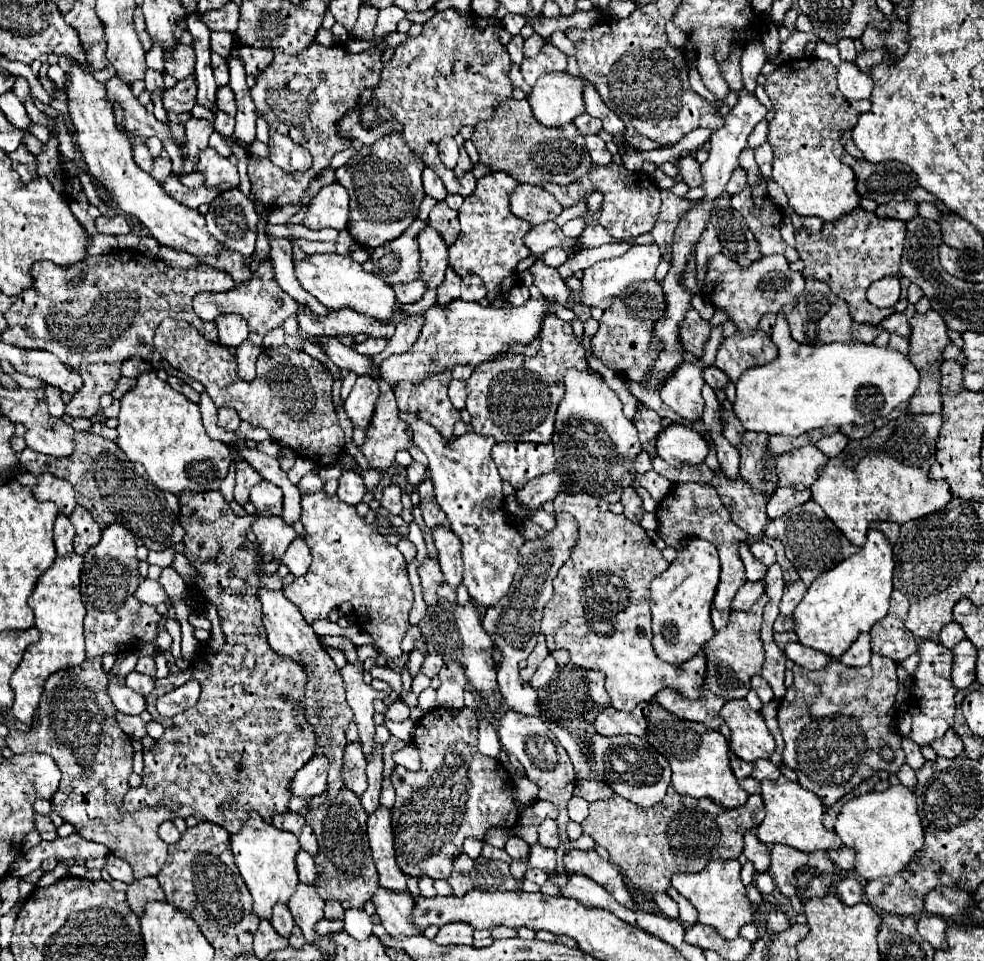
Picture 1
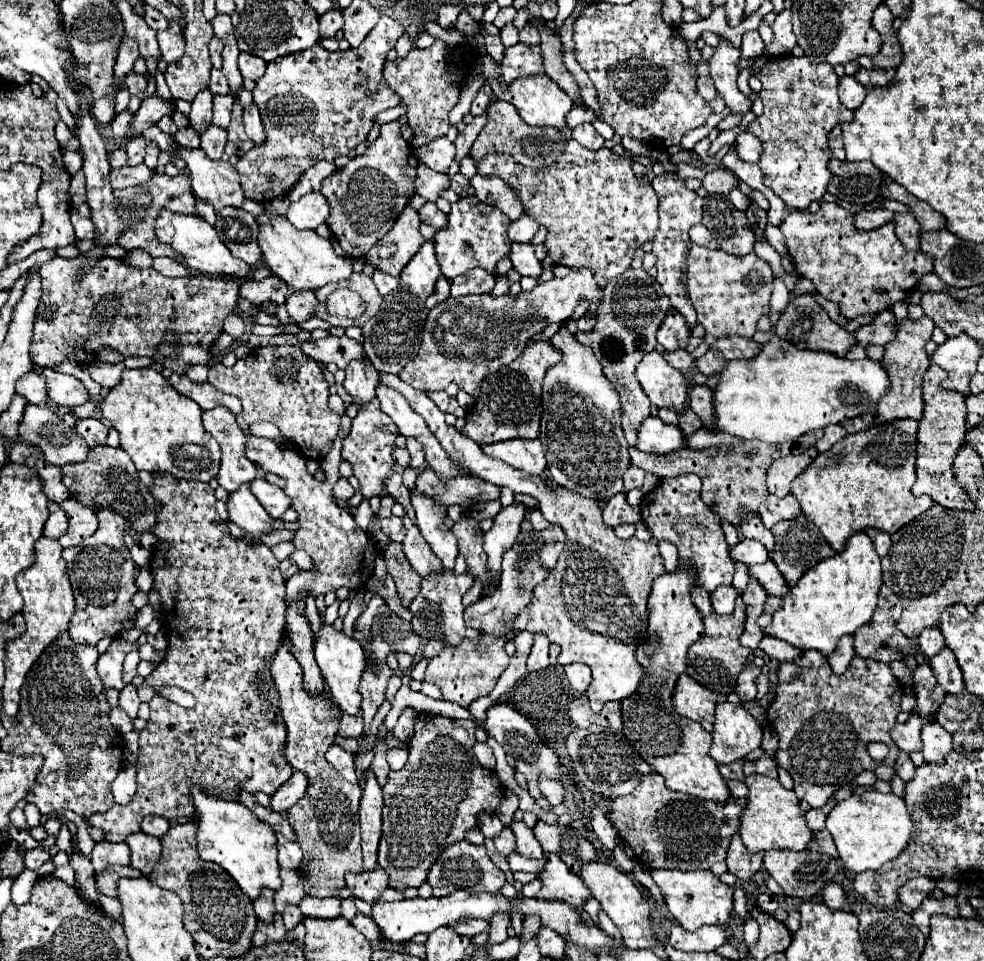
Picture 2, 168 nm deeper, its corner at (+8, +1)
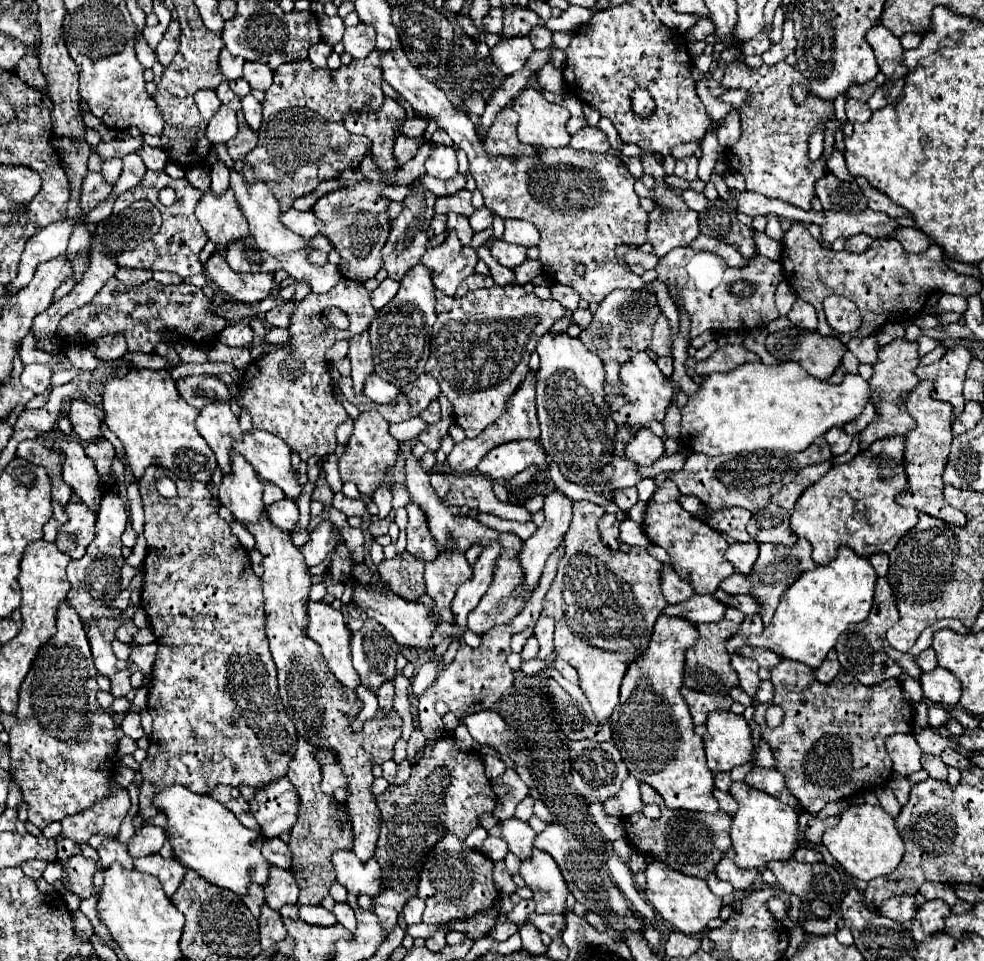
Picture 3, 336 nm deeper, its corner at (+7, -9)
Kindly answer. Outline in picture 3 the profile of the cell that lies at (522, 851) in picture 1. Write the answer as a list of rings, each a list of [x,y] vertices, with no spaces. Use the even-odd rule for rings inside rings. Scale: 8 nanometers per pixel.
[[[487,836],[485,842],[483,842],[483,846],[481,846],[481,852],[483,852],[489,860],[493,860],[493,862],[503,860],[505,854],[507,854],[507,842],[505,842],[503,838]]]

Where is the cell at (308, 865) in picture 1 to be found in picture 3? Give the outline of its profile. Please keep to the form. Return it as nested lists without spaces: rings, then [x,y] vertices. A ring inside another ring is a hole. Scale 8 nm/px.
[[[275,838],[275,840],[267,840],[261,848],[263,856],[267,862],[279,866],[279,868],[287,868],[291,866],[291,850],[287,848],[287,844],[281,840],[281,838]]]

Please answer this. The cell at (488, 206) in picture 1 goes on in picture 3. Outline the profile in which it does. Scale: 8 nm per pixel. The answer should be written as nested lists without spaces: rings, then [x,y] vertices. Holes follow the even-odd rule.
[[[447,230],[447,240],[437,248],[429,248],[421,258],[421,264],[431,272],[435,288],[445,296],[453,296],[459,282],[475,274],[477,262],[477,252],[471,246],[461,246],[455,230]]]

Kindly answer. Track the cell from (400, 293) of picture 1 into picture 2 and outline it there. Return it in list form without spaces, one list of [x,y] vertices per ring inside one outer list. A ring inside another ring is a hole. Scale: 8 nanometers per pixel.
[[[376,270],[376,272],[374,272],[372,280],[374,280],[374,284],[376,284],[376,288],[378,288],[380,296],[390,294],[390,292],[392,292],[394,288],[398,288],[398,284],[400,284],[400,280],[398,280],[398,278],[392,278],[392,276],[388,276],[388,274],[382,274],[380,270]]]

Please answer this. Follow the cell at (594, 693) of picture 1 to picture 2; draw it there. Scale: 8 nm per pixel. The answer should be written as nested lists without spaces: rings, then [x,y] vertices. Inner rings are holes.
[[[576,662],[576,664],[564,666],[564,670],[566,670],[566,678],[570,680],[570,686],[572,686],[578,694],[586,694],[588,686],[590,686],[590,680],[592,680],[590,666]]]

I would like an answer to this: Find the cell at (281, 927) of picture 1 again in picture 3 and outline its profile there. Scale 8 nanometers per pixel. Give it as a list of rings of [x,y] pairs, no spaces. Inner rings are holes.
[[[249,884],[247,894],[241,896],[241,900],[243,900],[243,904],[251,910],[251,914],[253,914],[255,918],[259,918],[259,910],[261,910],[261,904],[263,904],[263,900],[265,900],[263,888],[261,888],[259,884]]]

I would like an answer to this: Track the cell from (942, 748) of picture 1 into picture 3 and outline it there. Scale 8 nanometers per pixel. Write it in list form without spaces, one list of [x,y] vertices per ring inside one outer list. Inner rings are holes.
[[[923,754],[923,758],[921,758],[921,766],[929,772],[931,778],[935,778],[935,780],[947,780],[947,766],[941,762],[939,756]]]

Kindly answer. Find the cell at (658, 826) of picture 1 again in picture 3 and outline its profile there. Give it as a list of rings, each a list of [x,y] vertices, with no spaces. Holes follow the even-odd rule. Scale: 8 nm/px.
[[[639,782],[643,804],[655,804],[661,808],[659,818],[647,818],[643,812],[635,812],[625,818],[625,832],[631,842],[631,846],[643,854],[651,854],[667,864],[671,868],[705,878],[713,874],[713,866],[721,860],[721,856],[731,848],[731,838],[729,838],[729,826],[731,826],[731,816],[727,812],[717,810],[715,814],[705,814],[705,812],[687,812],[687,810],[669,810],[663,804],[663,798],[649,786]]]

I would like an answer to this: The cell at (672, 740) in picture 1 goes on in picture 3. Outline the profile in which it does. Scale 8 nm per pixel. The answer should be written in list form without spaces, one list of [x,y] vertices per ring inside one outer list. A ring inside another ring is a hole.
[[[661,614],[657,618],[657,624],[653,628],[653,636],[649,642],[649,648],[627,668],[627,674],[621,682],[619,692],[619,706],[615,706],[615,712],[609,718],[611,730],[613,730],[613,744],[621,752],[623,762],[627,764],[627,770],[631,776],[635,776],[641,782],[647,782],[653,786],[661,798],[665,800],[665,806],[671,810],[697,810],[697,812],[717,812],[717,800],[713,798],[713,774],[707,768],[705,762],[705,750],[703,750],[703,738],[695,734],[695,726],[687,708],[687,702],[683,700],[679,688],[683,684],[683,666],[685,666],[685,650],[695,644],[697,630],[693,624],[689,624],[683,618],[669,618]]]

